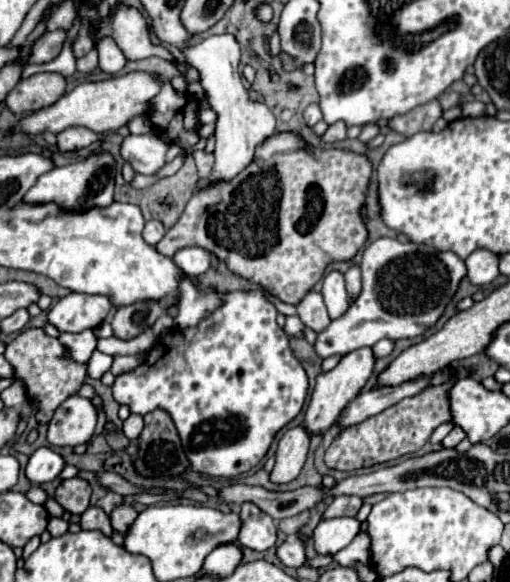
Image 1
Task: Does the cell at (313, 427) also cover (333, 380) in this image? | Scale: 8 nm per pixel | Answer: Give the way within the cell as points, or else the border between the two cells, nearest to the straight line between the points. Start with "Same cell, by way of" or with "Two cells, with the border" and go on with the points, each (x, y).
Same cell, by way of (320, 422)

